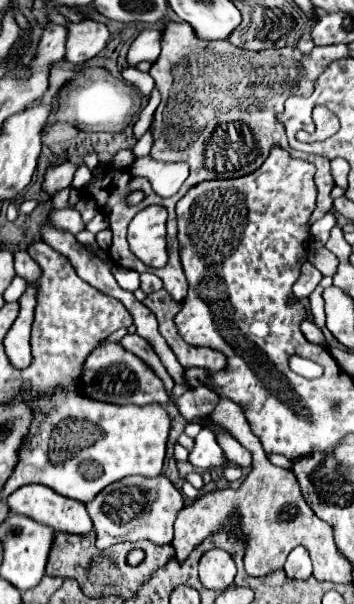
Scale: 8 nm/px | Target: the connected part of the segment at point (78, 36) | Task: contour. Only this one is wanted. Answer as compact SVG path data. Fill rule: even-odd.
M84 19L80 23L68 23L68 43L66 43L66 61L72 63L84 63L98 55L106 41L108 41L108 27Z

